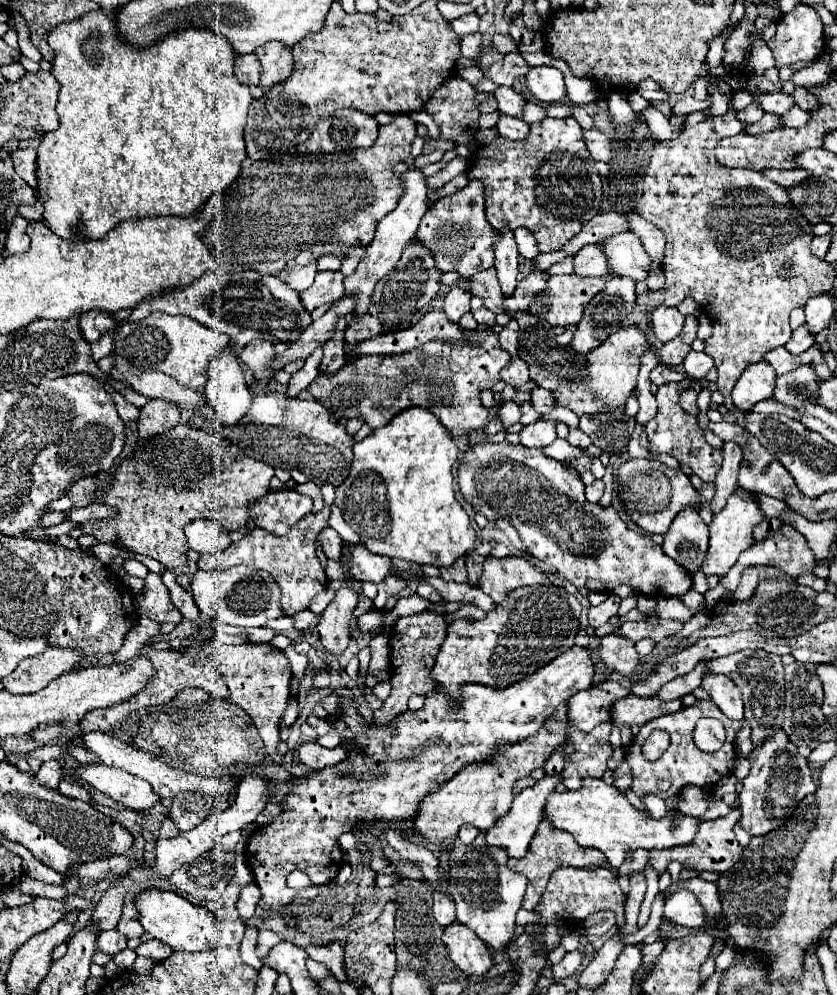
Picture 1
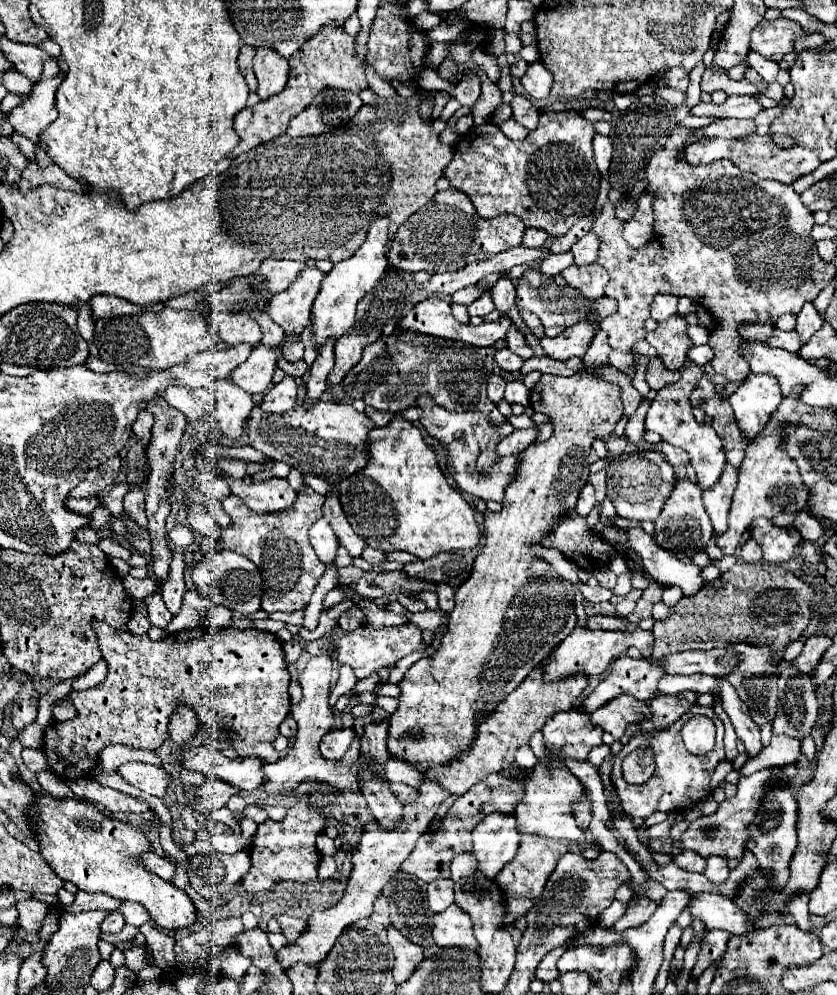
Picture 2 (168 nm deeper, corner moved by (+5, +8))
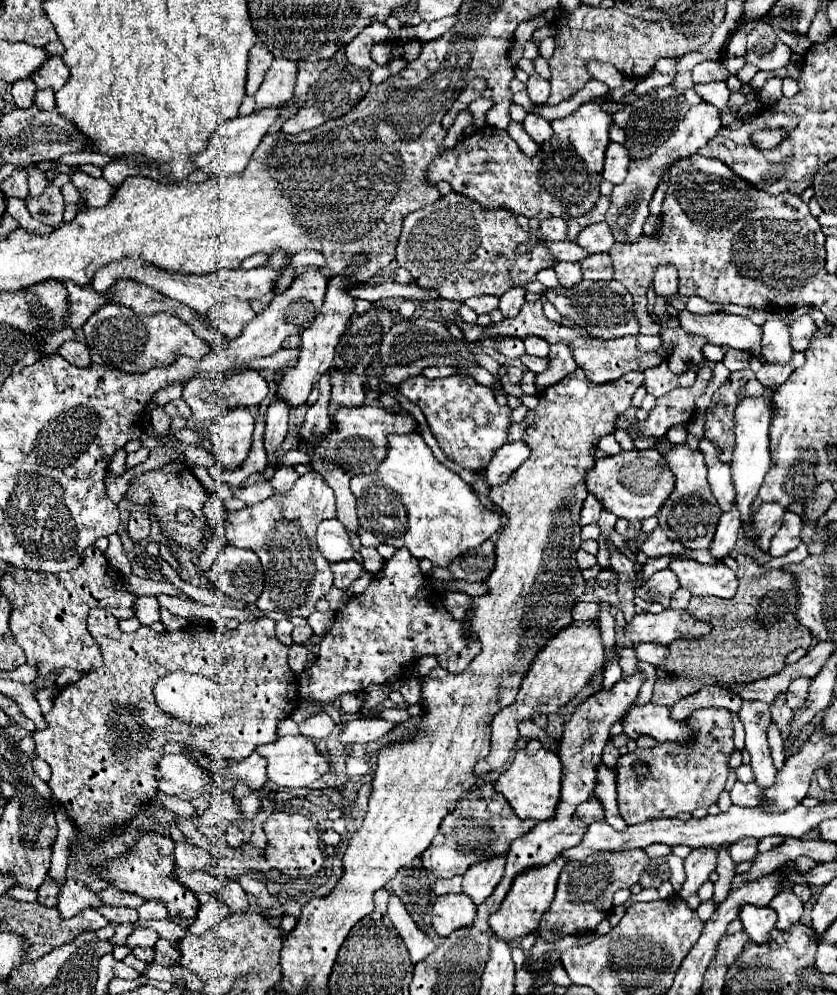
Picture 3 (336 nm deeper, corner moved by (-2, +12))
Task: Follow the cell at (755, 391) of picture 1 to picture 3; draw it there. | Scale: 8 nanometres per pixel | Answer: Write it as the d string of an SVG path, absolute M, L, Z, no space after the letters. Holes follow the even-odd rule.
M747 397L737 405L735 411L735 451L733 451L733 459L731 459L731 473L733 473L733 483L735 483L735 503L741 511L741 521L745 527L745 535L751 539L751 501L757 497L759 487L763 483L763 477L769 471L771 465L771 457L769 457L769 429L771 429L771 421L775 415L775 405L771 401L771 397Z

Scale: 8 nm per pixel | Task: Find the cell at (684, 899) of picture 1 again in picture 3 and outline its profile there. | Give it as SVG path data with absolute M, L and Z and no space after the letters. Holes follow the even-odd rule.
M743 905L739 909L739 921L743 923L745 933L755 943L763 943L769 939L769 931L775 927L775 911L769 907L755 907L755 905Z

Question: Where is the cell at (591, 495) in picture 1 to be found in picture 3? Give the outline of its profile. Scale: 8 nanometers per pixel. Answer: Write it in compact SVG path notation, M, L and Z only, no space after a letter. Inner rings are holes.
M587 495L585 503L583 503L583 509L581 509L581 525L587 525L587 523L593 523L599 519L599 513L603 509L603 503L599 497L595 495Z

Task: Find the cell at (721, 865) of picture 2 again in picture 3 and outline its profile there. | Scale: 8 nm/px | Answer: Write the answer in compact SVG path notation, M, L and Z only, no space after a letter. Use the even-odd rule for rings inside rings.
M747 839L747 841L737 841L735 845L729 845L729 855L735 865L743 861L751 861L757 855L757 841Z

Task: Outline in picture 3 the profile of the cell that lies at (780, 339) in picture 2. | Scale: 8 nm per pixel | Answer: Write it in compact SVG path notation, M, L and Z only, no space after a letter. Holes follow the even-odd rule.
M771 311L763 325L763 355L769 361L779 361L781 365L789 363L793 357L791 349L791 333L779 311Z

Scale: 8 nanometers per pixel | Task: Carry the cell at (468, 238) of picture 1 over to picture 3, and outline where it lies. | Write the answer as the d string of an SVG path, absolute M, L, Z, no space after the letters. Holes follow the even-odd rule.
M447 193L439 197L435 203L409 213L403 219L403 233L397 245L397 263L405 267L415 277L415 283L423 287L435 287L441 291L441 297L453 301L465 301L475 295L497 295L501 297L507 289L525 285L535 279L537 271L545 267L553 267L557 261L543 249L543 243L537 243L533 251L527 255L517 253L517 245L529 241L529 233L521 229L517 217L509 209L493 209L487 211L479 203L463 197L461 193Z

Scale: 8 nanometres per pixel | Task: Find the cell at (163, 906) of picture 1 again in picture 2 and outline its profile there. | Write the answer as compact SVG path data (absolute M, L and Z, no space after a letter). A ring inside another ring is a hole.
M36 795L36 805L32 805L30 813L42 849L40 853L64 881L72 881L80 891L106 893L110 897L142 903L154 923L164 929L180 929L196 923L196 907L190 897L182 889L144 869L140 853L152 851L152 843L142 829L136 829L130 823L112 821L92 805L74 799Z

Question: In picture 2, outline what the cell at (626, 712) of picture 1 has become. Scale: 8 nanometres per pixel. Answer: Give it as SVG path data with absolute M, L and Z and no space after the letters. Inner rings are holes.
M682 691L676 695L662 695L658 693L656 699L652 699L650 709L652 709L652 721L646 721L646 725L638 725L638 733L652 733L652 729L664 729L666 725L672 725L678 717L688 713L692 705L696 705L698 693L694 691Z

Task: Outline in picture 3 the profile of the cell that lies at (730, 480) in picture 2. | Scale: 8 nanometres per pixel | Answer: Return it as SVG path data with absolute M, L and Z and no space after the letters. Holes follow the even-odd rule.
M731 505L731 511L727 511L719 517L717 533L715 533L715 539L711 543L711 553L717 559L723 559L729 555L729 551L733 549L733 545L737 541L737 533L739 533L741 525L743 525L741 515L739 515L739 509L735 505Z

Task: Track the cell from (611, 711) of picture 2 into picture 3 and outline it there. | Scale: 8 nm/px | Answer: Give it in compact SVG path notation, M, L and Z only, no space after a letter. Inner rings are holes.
M631 705L631 709L623 717L623 733L631 739L637 739L641 733L651 735L657 743L677 741L685 745L691 739L691 731L687 731L683 721L673 721L669 717L669 709L661 705Z

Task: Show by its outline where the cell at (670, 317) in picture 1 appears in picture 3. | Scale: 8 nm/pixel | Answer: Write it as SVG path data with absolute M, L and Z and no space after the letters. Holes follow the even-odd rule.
M663 265L655 271L655 279L653 279L653 287L655 287L655 295L665 299L667 305L671 305L677 297L677 273L675 269L671 269L671 265Z

